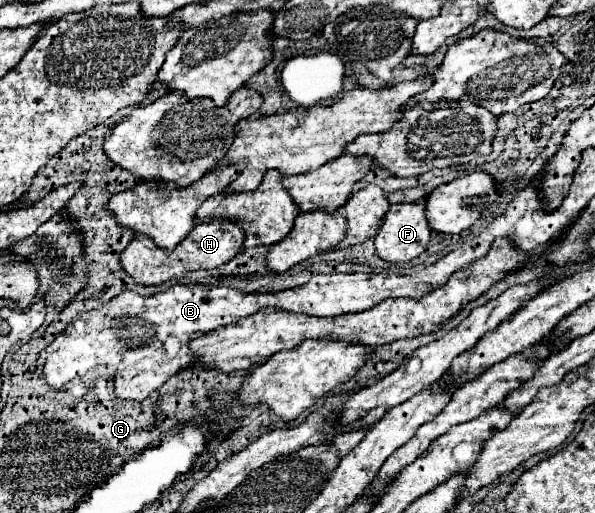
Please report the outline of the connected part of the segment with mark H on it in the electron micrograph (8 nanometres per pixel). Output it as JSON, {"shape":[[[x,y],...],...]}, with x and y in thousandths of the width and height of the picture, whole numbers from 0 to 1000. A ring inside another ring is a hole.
{"shape":[[[360,429],[353,437],[329,437],[323,452],[299,476],[296,487],[276,491],[255,476],[245,460],[229,460],[215,483],[202,495],[202,519],[205,526],[235,558],[262,558],[272,550],[282,550],[286,542],[303,542],[326,526],[356,526],[363,519],[380,515],[390,507],[410,468],[410,448],[400,437],[390,437],[383,429]]]}

